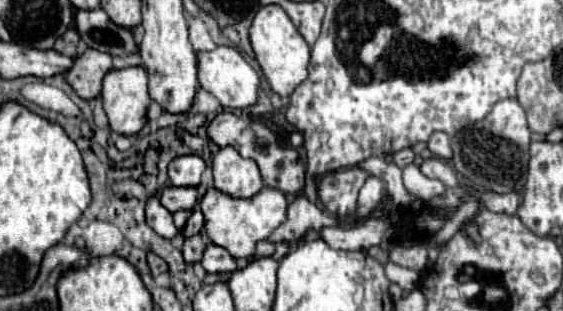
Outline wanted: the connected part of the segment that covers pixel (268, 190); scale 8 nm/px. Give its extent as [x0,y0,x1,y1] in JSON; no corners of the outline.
[199,187,287,259]

